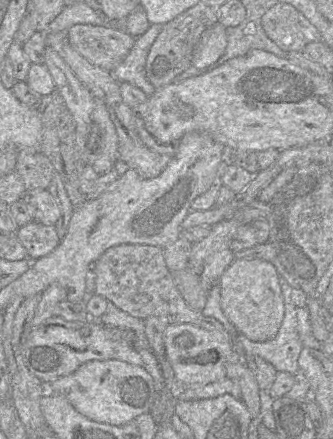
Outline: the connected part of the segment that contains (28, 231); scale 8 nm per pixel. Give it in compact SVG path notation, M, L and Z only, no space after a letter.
M36 221L19 227L16 236L27 251L28 259L36 261L50 254L59 244L54 225L44 225Z

